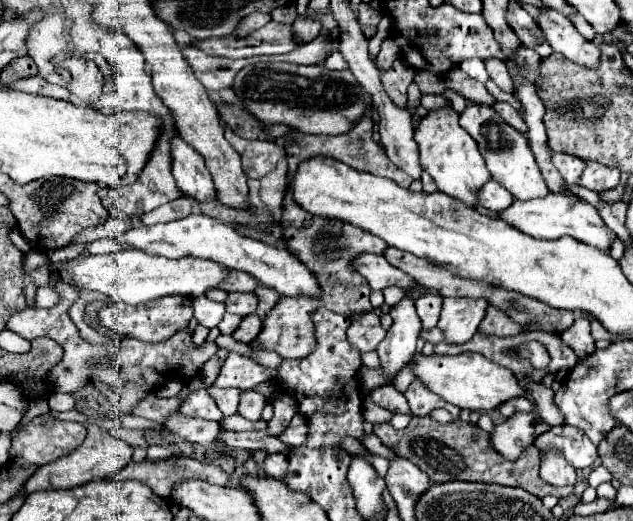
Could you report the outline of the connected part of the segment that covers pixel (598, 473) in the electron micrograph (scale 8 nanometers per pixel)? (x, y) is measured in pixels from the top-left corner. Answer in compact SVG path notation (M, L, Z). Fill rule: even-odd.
M599 466L592 470L592 474L590 474L590 486L600 486L602 482L610 482L612 480L612 474L604 467Z

